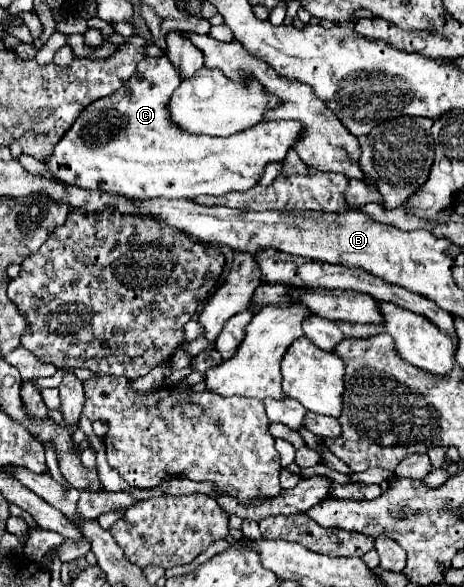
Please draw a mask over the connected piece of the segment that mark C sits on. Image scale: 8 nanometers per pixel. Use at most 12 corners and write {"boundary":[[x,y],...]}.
{"boundary":[[145,57],[43,161],[131,199],[251,189],[297,121],[183,133],[181,83]]}

